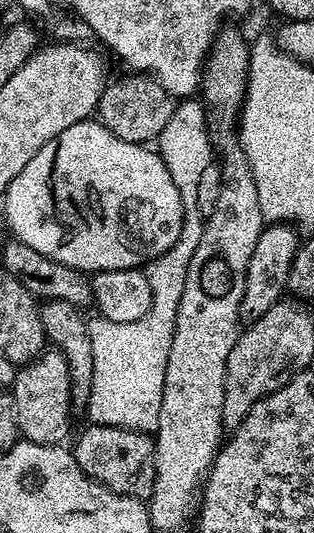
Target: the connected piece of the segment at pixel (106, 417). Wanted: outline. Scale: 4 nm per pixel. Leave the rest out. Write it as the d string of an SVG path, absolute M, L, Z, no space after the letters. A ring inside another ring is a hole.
M184 97L177 102L174 117L166 121L166 129L162 129L158 140L160 160L170 169L170 177L174 177L174 185L178 185L178 193L182 197L184 224L178 241L165 255L147 264L146 274L152 290L150 309L138 321L110 321L103 317L88 319L90 345L94 349L94 377L88 398L86 414L92 423L101 423L111 427L125 427L131 431L155 432L158 425L158 413L162 409L162 385L166 377L166 365L170 357L170 341L176 332L178 317L178 301L182 301L182 289L186 289L186 269L190 269L190 257L194 257L194 249L198 249L198 241L202 241L202 233L206 222L205 216L198 209L198 181L202 177L206 165L214 162L214 136L210 130L210 115L205 104L196 97Z

